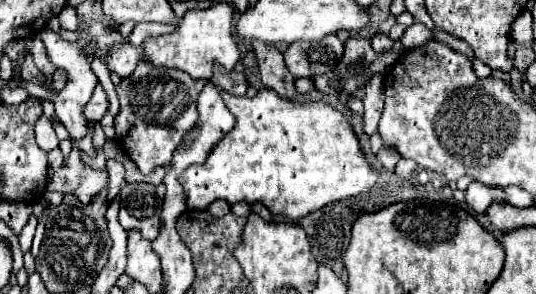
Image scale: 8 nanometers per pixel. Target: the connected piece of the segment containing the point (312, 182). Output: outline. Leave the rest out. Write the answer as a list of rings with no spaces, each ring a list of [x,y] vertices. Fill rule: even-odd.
[[[260,90],[254,98],[248,96],[232,96],[228,92],[220,92],[228,110],[236,118],[236,126],[212,148],[206,162],[200,166],[190,166],[184,170],[180,178],[186,204],[192,210],[206,210],[214,200],[222,198],[228,204],[248,202],[248,204],[264,204],[272,214],[280,214],[286,218],[302,218],[310,212],[324,208],[330,202],[368,194],[370,188],[378,180],[378,172],[366,162],[358,138],[352,132],[350,122],[344,114],[336,112],[332,106],[324,102],[292,102],[280,98],[274,90]]]

